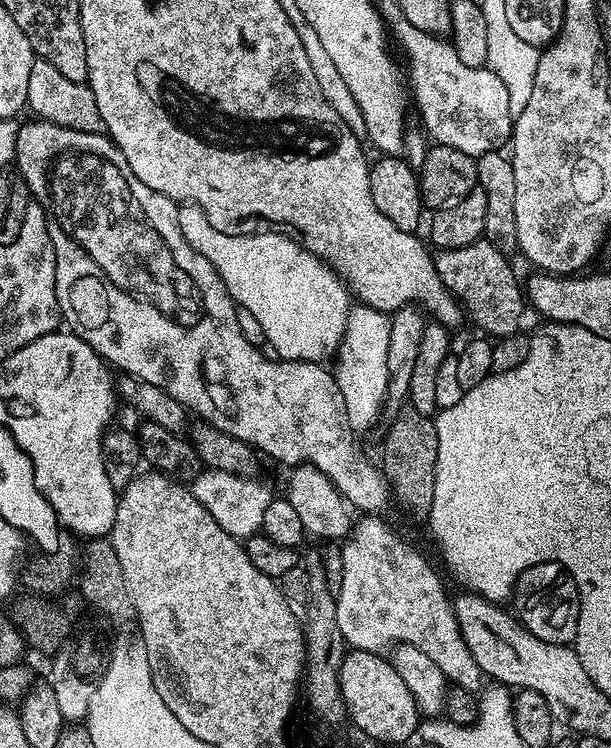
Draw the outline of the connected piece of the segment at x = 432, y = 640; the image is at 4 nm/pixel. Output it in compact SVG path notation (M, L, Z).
M364 514L353 523L350 538L338 552L335 594L338 627L349 649L380 652L384 647L412 644L430 654L456 686L475 694L481 691L482 673L460 633L453 597L448 597L427 558L411 548L384 518Z

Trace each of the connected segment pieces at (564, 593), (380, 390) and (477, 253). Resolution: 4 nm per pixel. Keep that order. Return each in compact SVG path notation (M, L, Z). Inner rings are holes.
M557 560L530 566L518 578L514 589L515 615L530 634L542 642L571 645L576 638L580 595L574 578Z
M355 305L348 313L347 329L336 355L338 362L334 375L346 402L347 417L352 430L358 434L370 429L383 413L383 400L387 396L389 366L387 347L390 344L389 315L368 305Z
M483 238L475 240L470 246L441 251L439 255L438 267L442 282L460 301L467 319L469 316L484 331L481 333L492 338L515 334L521 327L520 319L526 309L526 296L513 261Z

